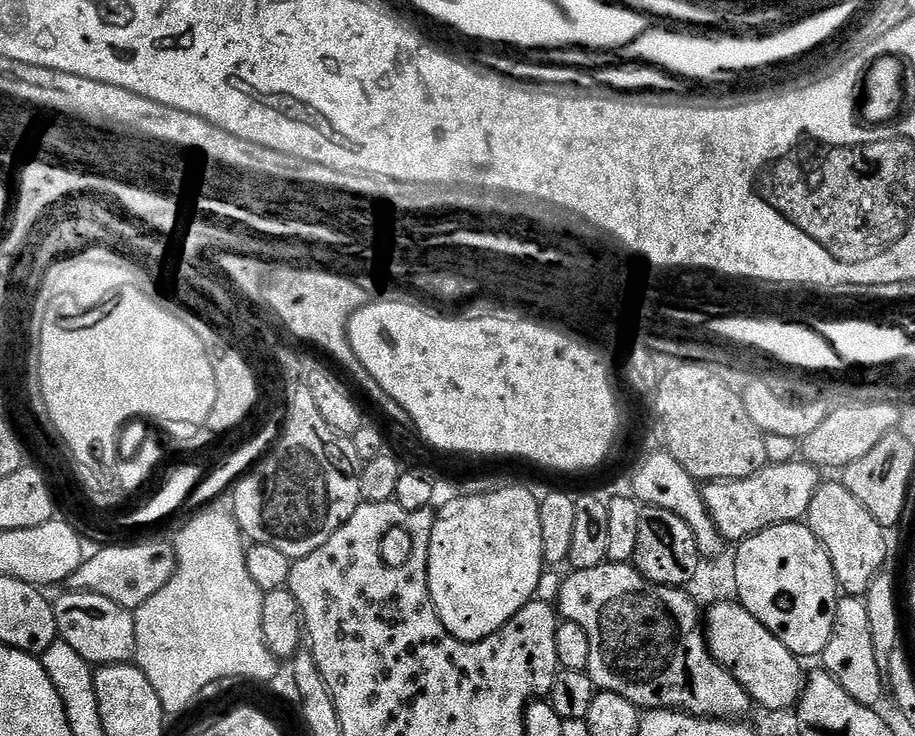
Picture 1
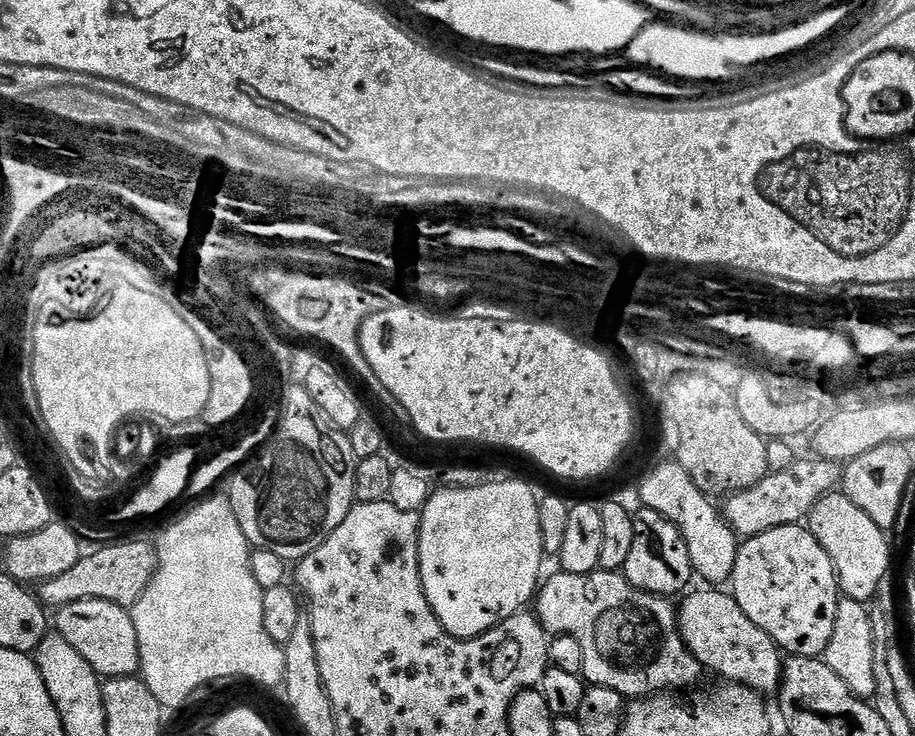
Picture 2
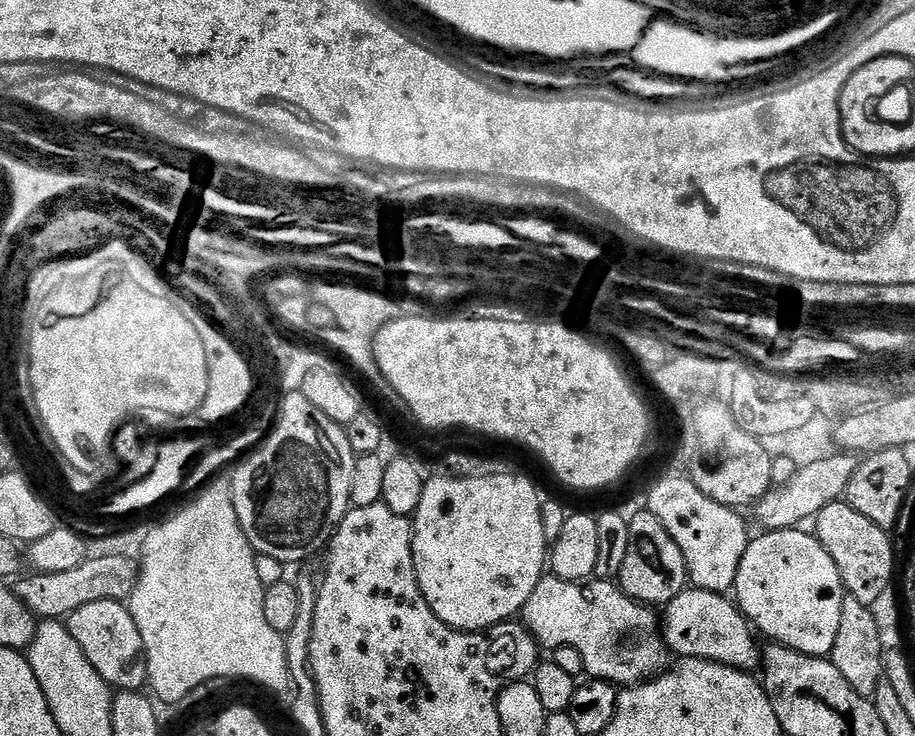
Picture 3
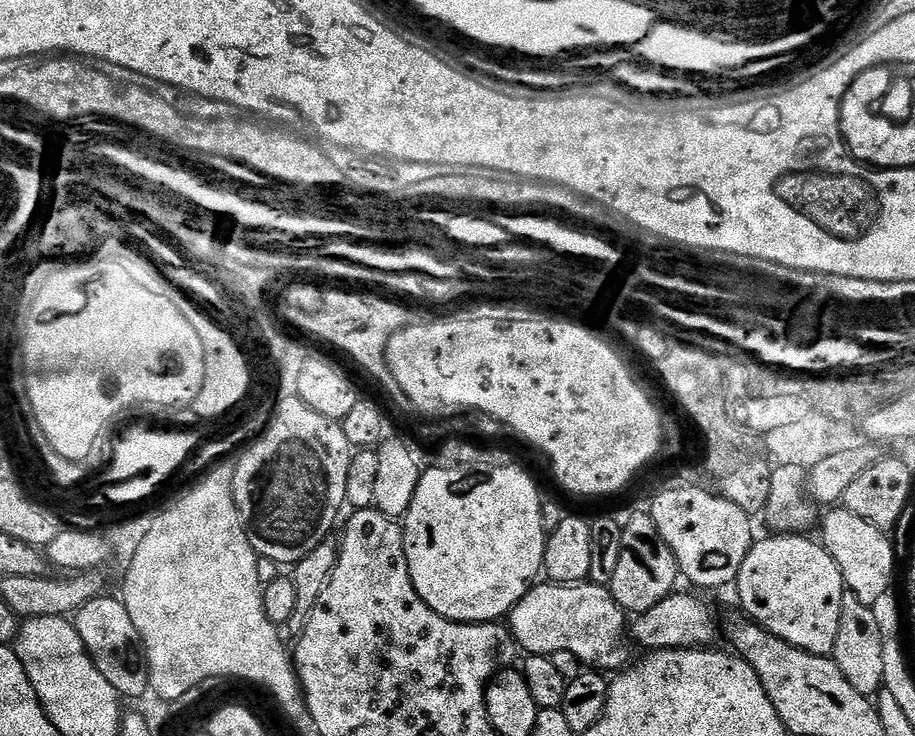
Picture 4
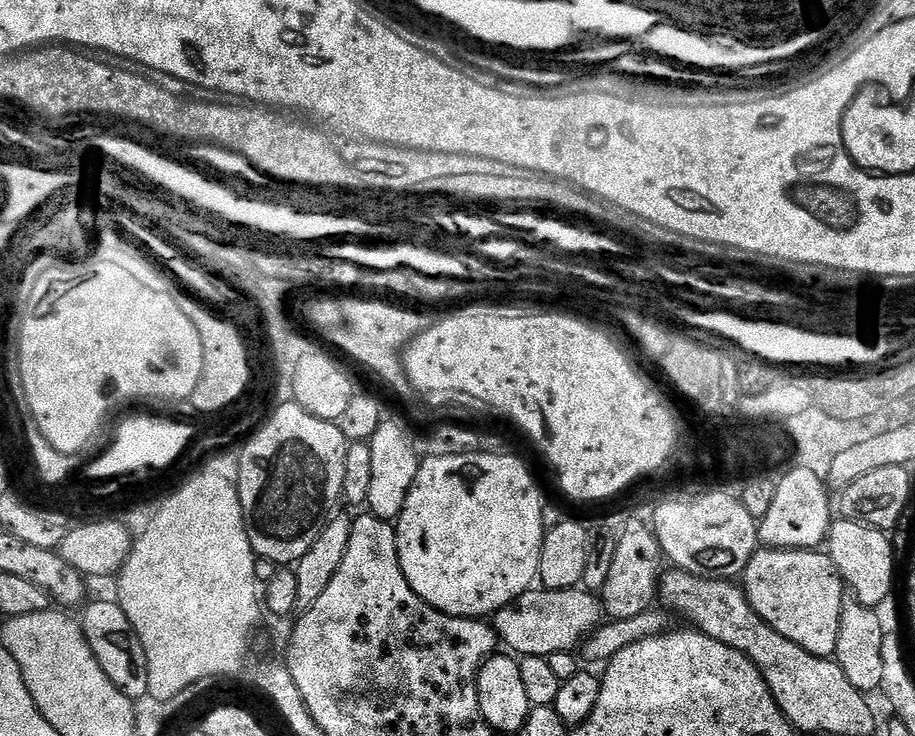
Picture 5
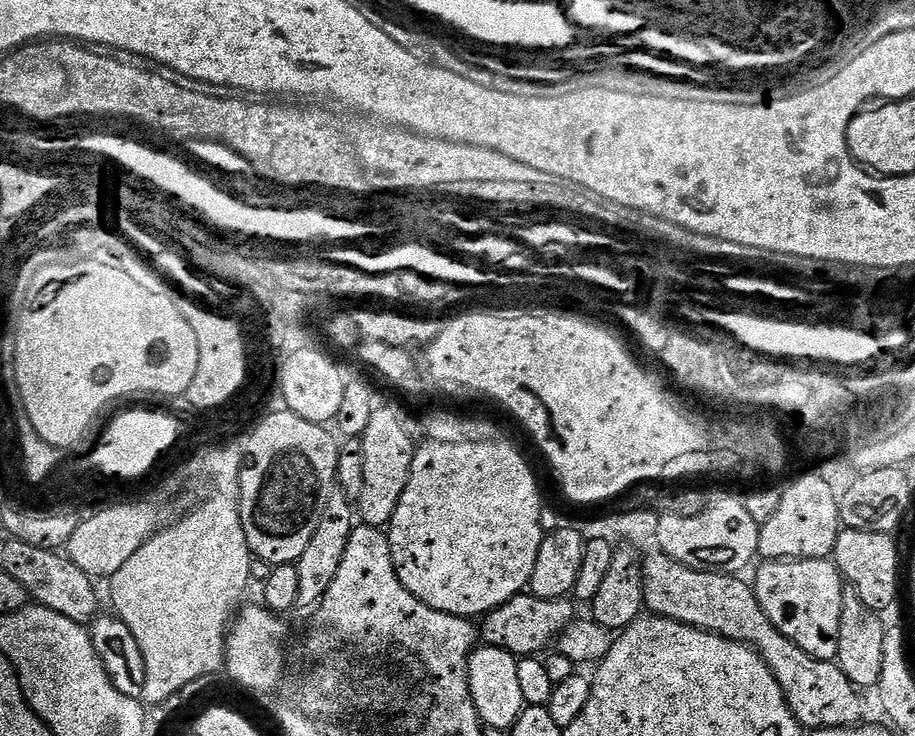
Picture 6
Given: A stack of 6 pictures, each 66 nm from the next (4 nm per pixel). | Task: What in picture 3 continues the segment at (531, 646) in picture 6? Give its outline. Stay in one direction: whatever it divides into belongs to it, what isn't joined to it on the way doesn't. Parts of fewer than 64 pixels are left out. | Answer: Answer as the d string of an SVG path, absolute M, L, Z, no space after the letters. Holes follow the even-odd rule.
M548 574L538 582L538 586L534 586L534 594L530 594L522 613L522 623L541 649L570 646L578 650L578 654L582 654L584 671L591 679L631 686L659 676L670 664L670 651L664 642L661 621L652 612L655 611L649 605L630 598L619 583L611 580L593 578L587 582L570 582Z

